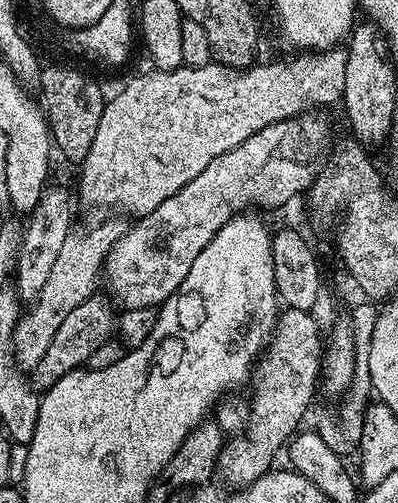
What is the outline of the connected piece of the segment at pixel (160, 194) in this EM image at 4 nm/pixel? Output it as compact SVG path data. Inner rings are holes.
M338 46L317 50L312 53L310 60L289 60L286 64L260 64L254 63L252 66L242 70L240 68L230 68L220 62L212 62L198 68L179 67L175 70L148 70L142 76L133 76L114 96L108 97L103 114L99 118L99 130L95 130L95 138L91 142L91 150L87 150L84 160L80 161L81 177L77 180L77 192L81 195L81 204L85 208L118 208L121 212L130 212L133 218L150 216L171 194L183 190L191 178L199 178L219 154L227 154L227 150L235 150L239 142L247 142L251 134L263 130L263 126L271 126L280 120L289 120L292 116L300 116L302 112L312 109L313 104L337 104L343 101L343 81L347 78L347 58L346 49Z

